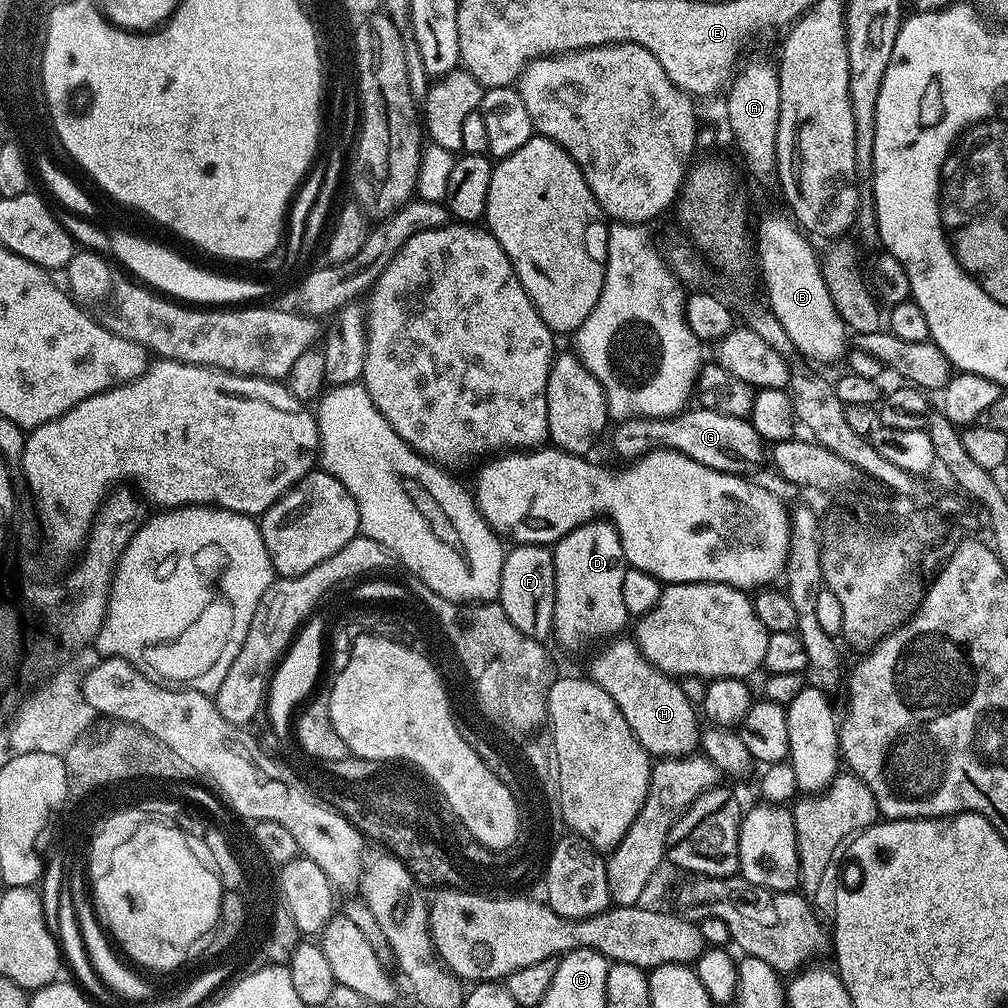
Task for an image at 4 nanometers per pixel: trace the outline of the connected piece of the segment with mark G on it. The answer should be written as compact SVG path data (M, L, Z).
M692 407L677 412L675 416L619 421L615 425L616 429L611 429L613 450L624 462L631 462L656 448L669 448L694 458L694 462L702 462L702 466L733 474L747 473L746 470L751 464L758 463L763 456L765 459L765 441L760 439L758 430L754 430L751 419L734 418L730 414L718 414L718 410Z

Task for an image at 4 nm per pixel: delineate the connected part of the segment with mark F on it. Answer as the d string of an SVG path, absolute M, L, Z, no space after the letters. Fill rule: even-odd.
M516 544L504 553L502 562L502 582L499 603L506 610L506 618L522 630L531 640L547 641L554 629L554 558L552 548L542 544Z

